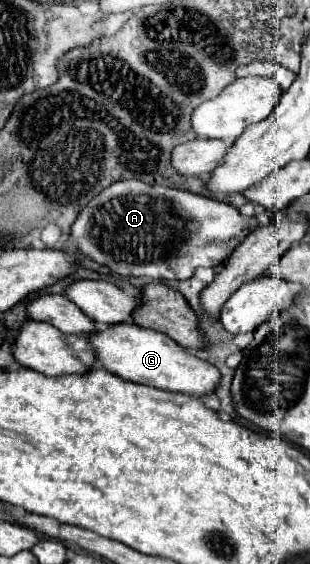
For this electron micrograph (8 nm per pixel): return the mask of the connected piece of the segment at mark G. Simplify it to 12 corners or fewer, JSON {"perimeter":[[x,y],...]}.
{"perimeter":[[153,329],[89,335],[99,365],[133,383],[203,397],[217,367]]}

